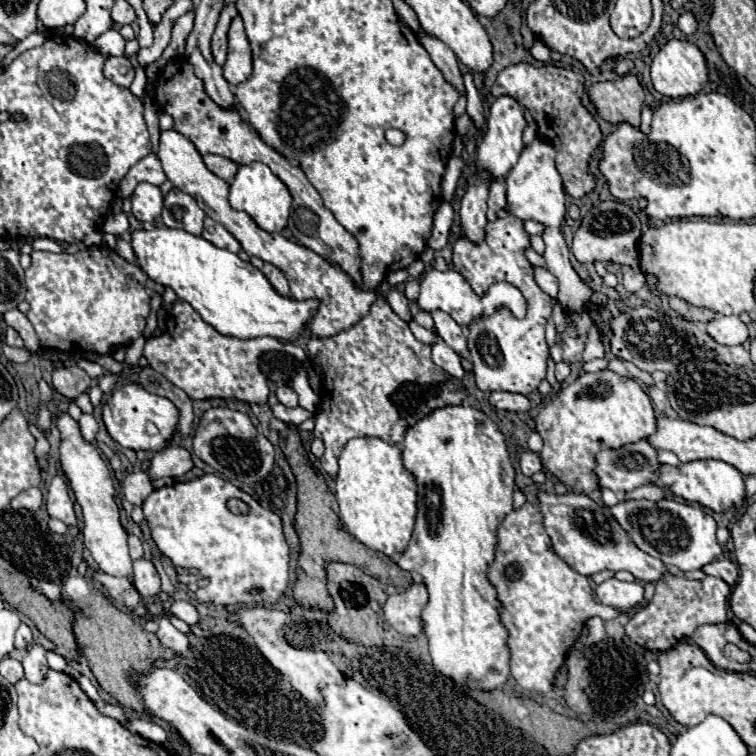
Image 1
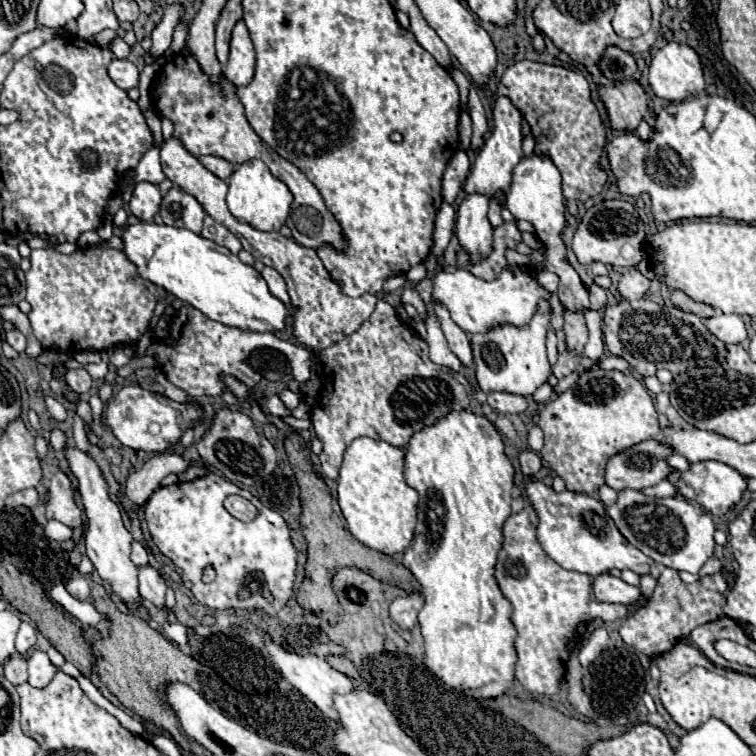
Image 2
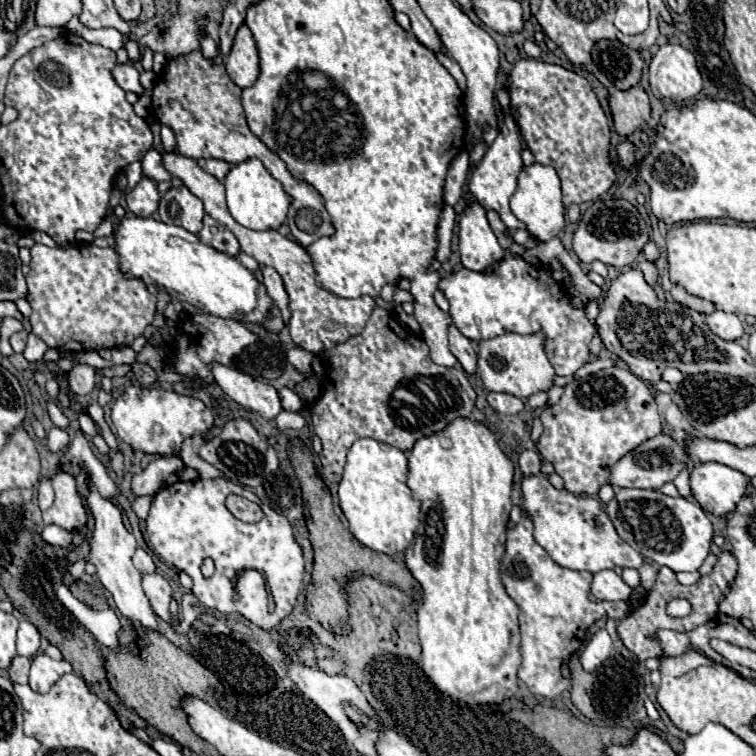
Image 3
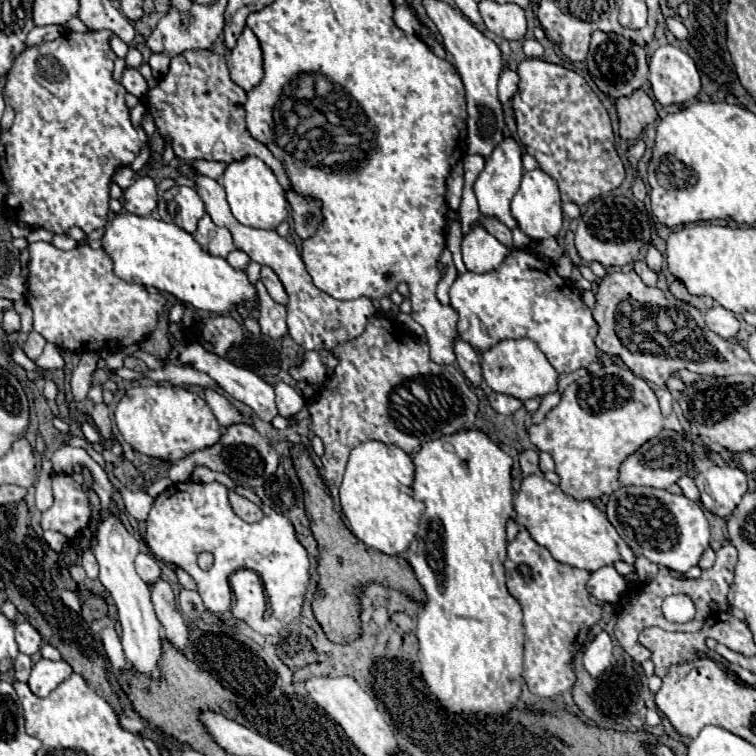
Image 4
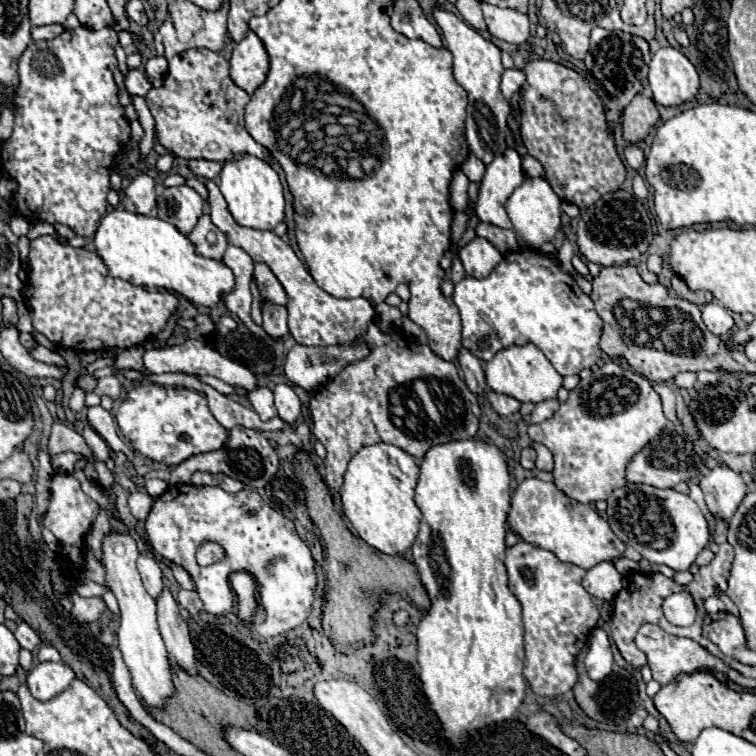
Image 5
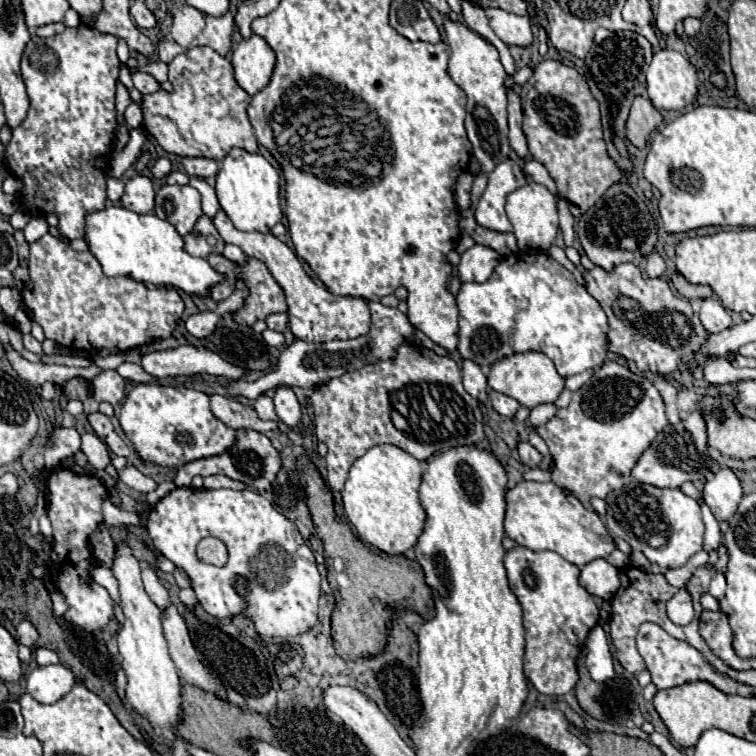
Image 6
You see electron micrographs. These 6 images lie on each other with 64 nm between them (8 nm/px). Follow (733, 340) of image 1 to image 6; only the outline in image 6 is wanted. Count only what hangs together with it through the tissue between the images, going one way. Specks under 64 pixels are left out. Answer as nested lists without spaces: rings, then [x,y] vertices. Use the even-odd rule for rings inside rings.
[[[704,298],[702,300],[702,308],[698,312],[700,316],[700,322],[702,326],[710,332],[710,334],[716,334],[716,332],[722,332],[726,328],[732,326],[732,318],[730,314],[726,312],[726,308],[718,302],[718,298]]]

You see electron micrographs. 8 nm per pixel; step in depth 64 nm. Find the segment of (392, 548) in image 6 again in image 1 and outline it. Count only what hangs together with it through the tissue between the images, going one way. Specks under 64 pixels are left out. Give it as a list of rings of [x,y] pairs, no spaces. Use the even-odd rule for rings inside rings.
[[[354,438],[340,454],[336,500],[346,530],[370,550],[394,556],[406,550],[416,518],[416,482],[404,472],[402,452],[380,438]]]

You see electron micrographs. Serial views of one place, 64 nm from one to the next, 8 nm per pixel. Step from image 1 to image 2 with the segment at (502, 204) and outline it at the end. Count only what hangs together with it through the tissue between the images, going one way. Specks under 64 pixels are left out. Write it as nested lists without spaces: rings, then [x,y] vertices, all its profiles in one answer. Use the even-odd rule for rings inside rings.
[[[498,194],[498,196],[494,196],[494,198],[490,200],[490,210],[488,210],[488,220],[490,220],[490,224],[492,224],[494,228],[502,226],[502,216],[500,216],[500,200],[502,200],[502,194]]]

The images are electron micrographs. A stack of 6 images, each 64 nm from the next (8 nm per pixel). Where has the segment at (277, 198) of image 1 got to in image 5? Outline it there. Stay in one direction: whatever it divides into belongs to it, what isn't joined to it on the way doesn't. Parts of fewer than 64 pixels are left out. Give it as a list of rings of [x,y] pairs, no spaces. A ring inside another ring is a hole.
[[[232,156],[224,162],[218,176],[218,188],[228,204],[228,210],[236,224],[256,230],[274,230],[284,220],[284,192],[278,174],[272,166],[256,156]]]

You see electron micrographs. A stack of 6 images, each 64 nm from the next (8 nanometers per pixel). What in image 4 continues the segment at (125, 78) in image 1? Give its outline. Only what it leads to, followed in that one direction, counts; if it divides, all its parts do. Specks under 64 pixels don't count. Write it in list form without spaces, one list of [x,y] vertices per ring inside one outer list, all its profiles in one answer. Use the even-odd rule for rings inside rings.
[[[126,68],[124,74],[122,74],[122,86],[134,94],[136,98],[144,100],[146,98],[146,92],[148,92],[148,84],[146,80],[142,78],[142,74],[136,70],[136,68]]]

